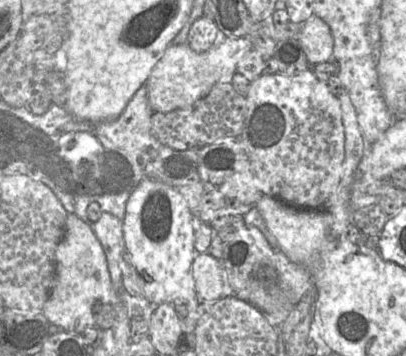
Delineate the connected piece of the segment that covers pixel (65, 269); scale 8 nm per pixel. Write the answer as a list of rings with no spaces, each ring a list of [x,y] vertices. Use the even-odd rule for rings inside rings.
[[[68,213],[67,215],[64,236],[59,242],[56,248],[56,251],[55,251],[55,266],[56,266],[55,281],[50,291],[49,297],[47,301],[45,302],[43,309],[42,309],[42,312],[44,316],[47,318],[47,320],[49,321],[49,323],[56,325],[63,331],[67,331],[71,333],[80,333],[86,328],[96,327],[96,306],[97,305],[113,304],[114,310],[115,310],[115,297],[117,296],[117,294],[114,292],[114,289],[111,283],[110,273],[108,270],[108,265],[107,265],[107,261],[106,261],[103,248],[99,240],[97,239],[96,235],[93,233],[92,229],[90,228],[90,226],[87,223],[85,223],[83,220],[81,220],[75,214]]]

